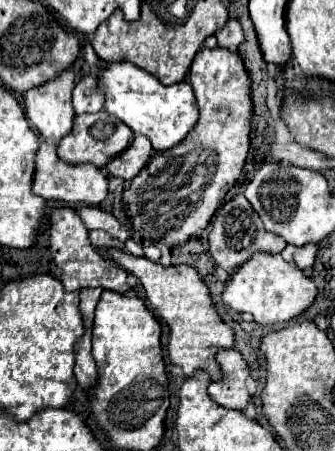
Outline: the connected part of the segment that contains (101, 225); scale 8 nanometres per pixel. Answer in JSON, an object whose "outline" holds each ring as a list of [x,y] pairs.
{"outline":[[[83,206],[83,208],[77,208],[75,212],[79,212],[81,222],[83,222],[89,230],[93,230],[93,228],[105,230],[107,234],[111,234],[113,238],[117,238],[117,240],[121,240],[121,242],[125,242],[125,240],[129,238],[129,230],[127,230],[123,224],[119,224],[113,214],[101,210],[101,208],[97,208],[97,206]]]}

